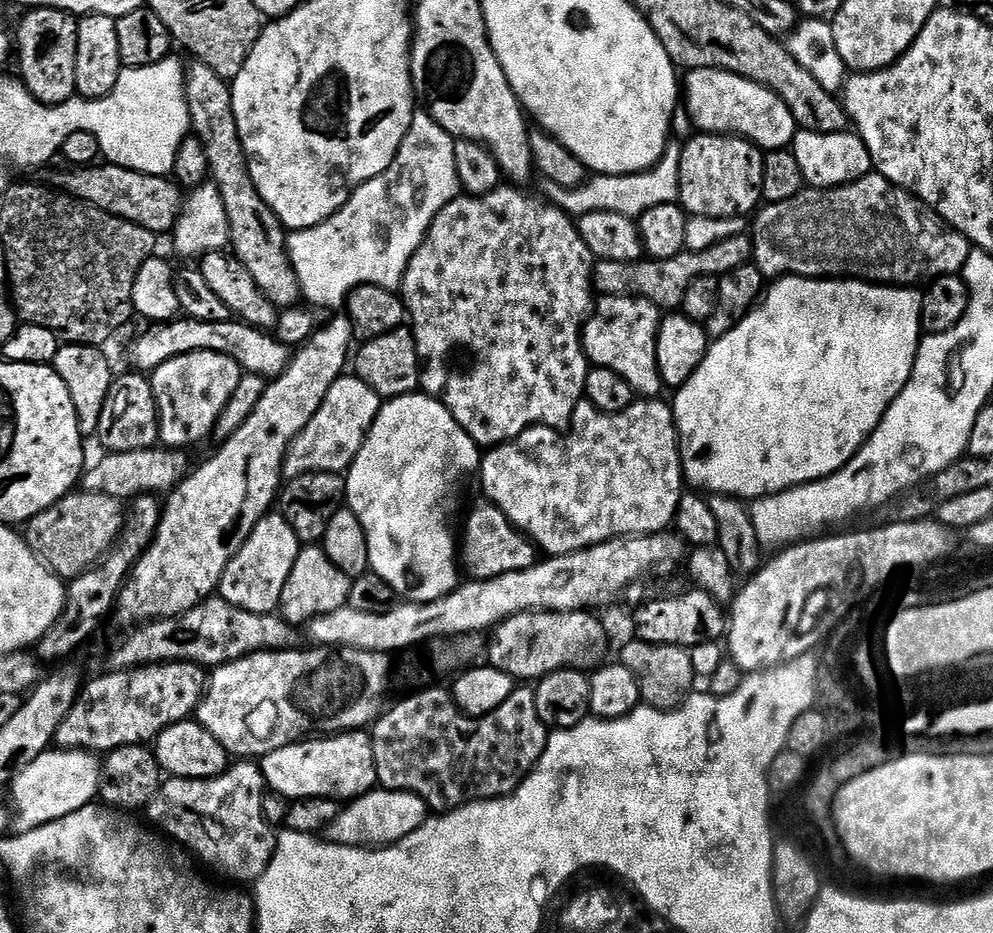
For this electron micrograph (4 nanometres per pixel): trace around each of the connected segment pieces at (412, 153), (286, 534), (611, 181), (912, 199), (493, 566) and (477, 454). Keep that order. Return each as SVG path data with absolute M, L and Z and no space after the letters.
M416 110L412 113L412 125L406 134L406 138L402 142L402 146L398 150L398 154L394 158L394 162L390 162L390 166L382 174L378 174L370 182L361 184L359 188L353 192L352 197L342 205L330 218L326 218L326 222L322 222L313 228L298 228L289 231L286 236L286 253L289 263L292 264L292 270L298 280L301 297L309 305L317 304L320 308L336 308L341 307L342 301L358 286L369 284L370 286L378 286L379 288L399 289L401 282L404 281L404 275L408 269L410 258L418 250L418 246L424 241L424 235L428 232L428 228L432 225L432 220L437 214L443 210L448 203L461 195L462 189L458 182L458 174L454 170L454 146L456 140L446 130L442 130L442 126L438 126L438 122L434 122L434 118L429 116L427 111Z
M269 514L261 517L226 566L220 579L219 599L230 602L242 610L250 610L254 614L275 613L280 607L282 586L286 586L290 570L294 570L294 562L301 547L301 540L296 537L294 530L283 516Z
M669 143L660 161L653 168L644 172L635 172L629 176L601 176L593 175L577 188L563 188L554 186L554 182L544 180L543 195L557 208L568 213L573 218L579 218L591 212L613 212L623 216L639 218L646 210L654 210L654 206L675 204L680 199L680 153L681 145Z
M869 174L861 180L854 181L852 184L843 184L837 188L805 187L803 192L799 192L797 196L790 198L786 202L778 202L777 204L765 203L755 213L754 219L750 224L752 260L756 265L756 269L765 278L814 276L817 278L851 278L854 280L866 280L869 284L887 284L889 286L920 286L925 282L937 280L940 276L950 276L959 273L963 269L964 263L968 261L968 256L974 250L973 245L968 243L967 238L962 233L955 232L952 228L949 228L933 208L927 208L912 193L904 188L899 188L896 184L891 184L887 178L879 174Z
M481 502L472 508L464 524L462 536L462 568L473 580L489 580L502 574L532 568L538 563L538 549L523 532L513 528L512 523L492 504Z
M419 391L385 399L374 422L368 427L364 444L346 473L346 504L362 522L368 543L368 567L391 586L401 601L429 604L458 586L458 540L452 537L448 515L456 504L460 483L480 467L482 449L454 422L441 400Z

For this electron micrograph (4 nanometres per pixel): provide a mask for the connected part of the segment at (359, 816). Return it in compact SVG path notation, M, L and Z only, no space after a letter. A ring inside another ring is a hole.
M377 787L341 807L334 822L330 822L326 830L326 839L329 844L351 848L383 848L414 834L414 830L422 827L429 816L429 806L422 798L409 792L389 792L387 788Z

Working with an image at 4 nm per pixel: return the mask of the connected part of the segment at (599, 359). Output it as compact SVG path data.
M600 296L584 322L582 333L589 365L622 374L637 397L659 397L662 385L656 361L656 339L661 319L661 309L648 300L634 296Z

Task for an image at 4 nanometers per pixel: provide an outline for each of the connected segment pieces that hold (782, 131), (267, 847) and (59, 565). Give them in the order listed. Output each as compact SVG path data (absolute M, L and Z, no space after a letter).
M693 68L682 80L682 104L701 133L743 136L761 150L788 148L797 134L794 114L766 86L717 68Z
M236 766L209 780L168 778L148 803L146 815L165 837L171 838L181 849L189 848L184 850L193 857L196 855L202 863L217 868L232 880L255 882L276 853L277 833L264 820L263 795L256 794L252 800L251 780L250 773L239 772Z
M76 490L62 497L57 504L33 520L27 521L22 535L32 553L61 580L67 582L80 576L107 554L120 537L125 515L126 508L121 501L106 494Z

